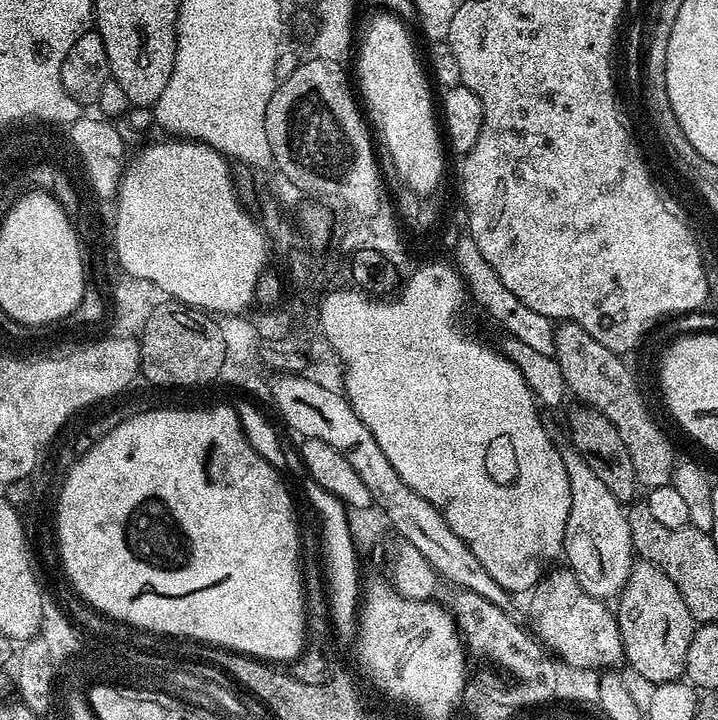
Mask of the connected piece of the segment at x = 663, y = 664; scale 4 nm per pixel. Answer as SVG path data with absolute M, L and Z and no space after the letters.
M633 563L632 573L618 597L614 611L622 634L624 660L642 679L649 680L649 685L655 686L680 680L684 676L690 638L696 633L698 625L690 610L686 610L686 602L682 602L678 586L666 578L658 565Z

